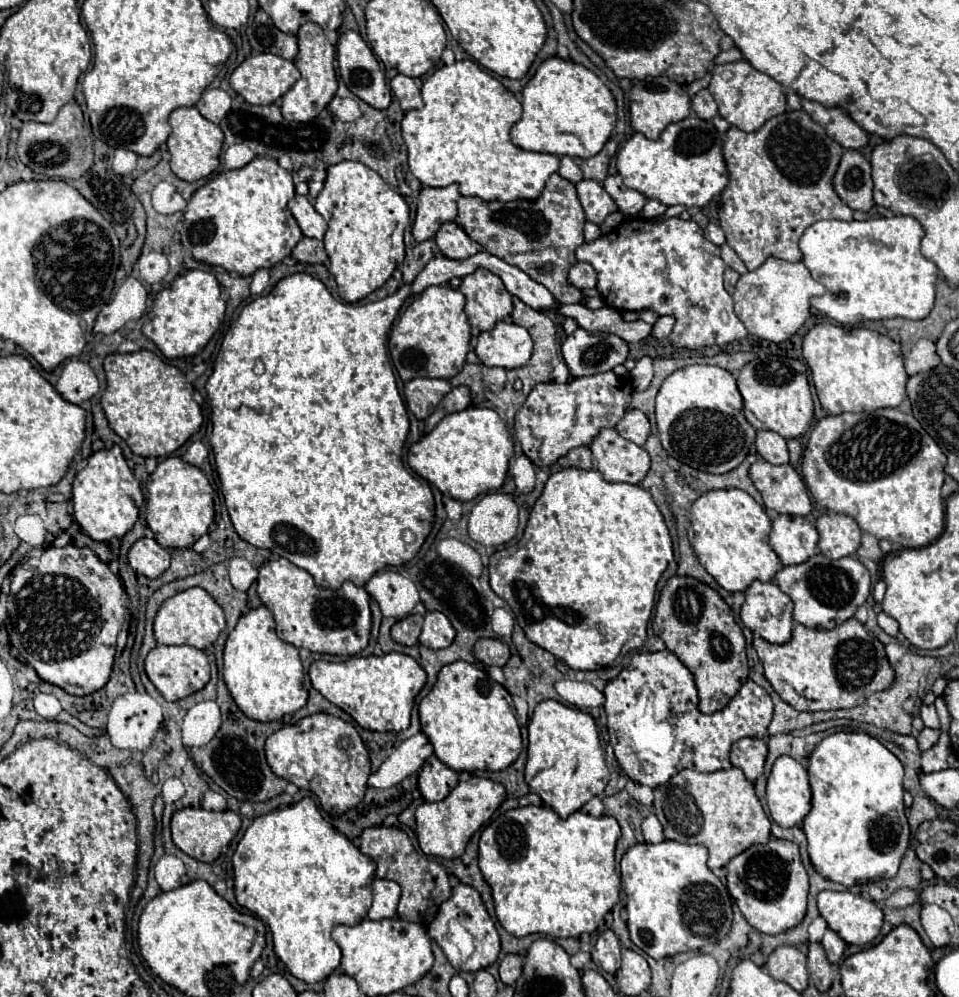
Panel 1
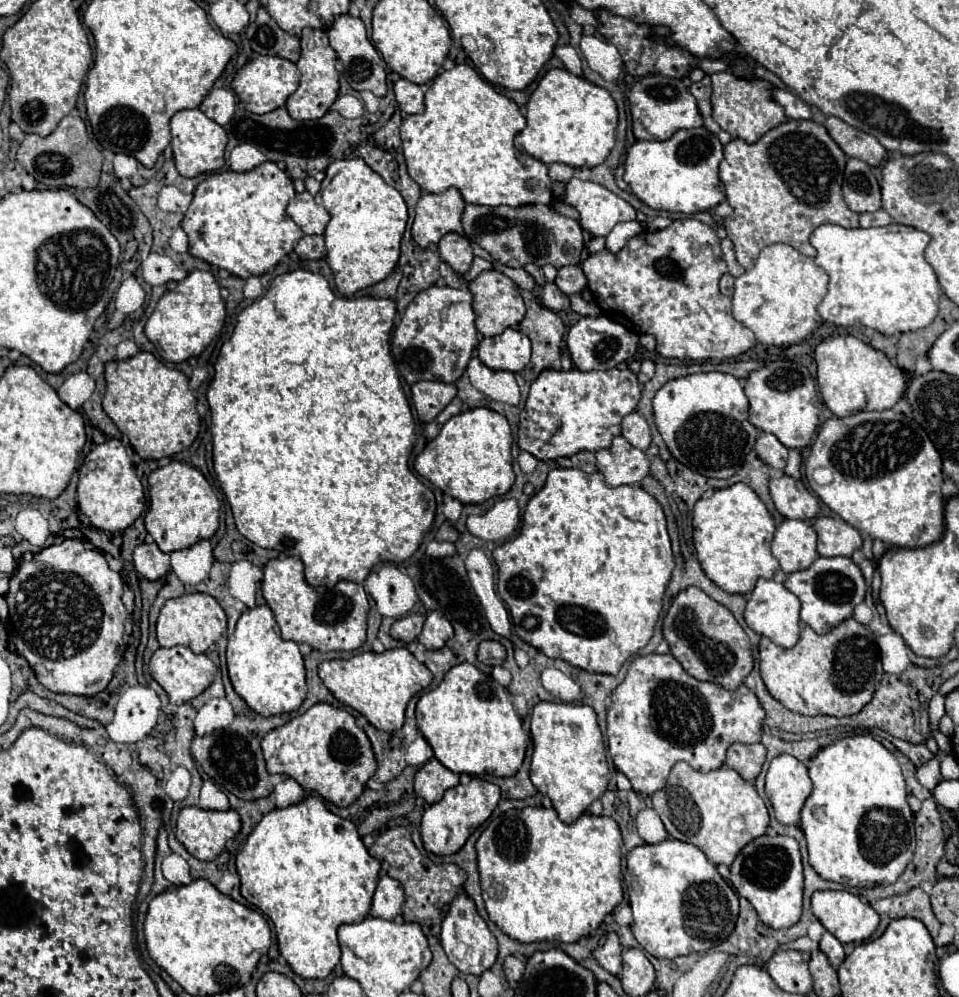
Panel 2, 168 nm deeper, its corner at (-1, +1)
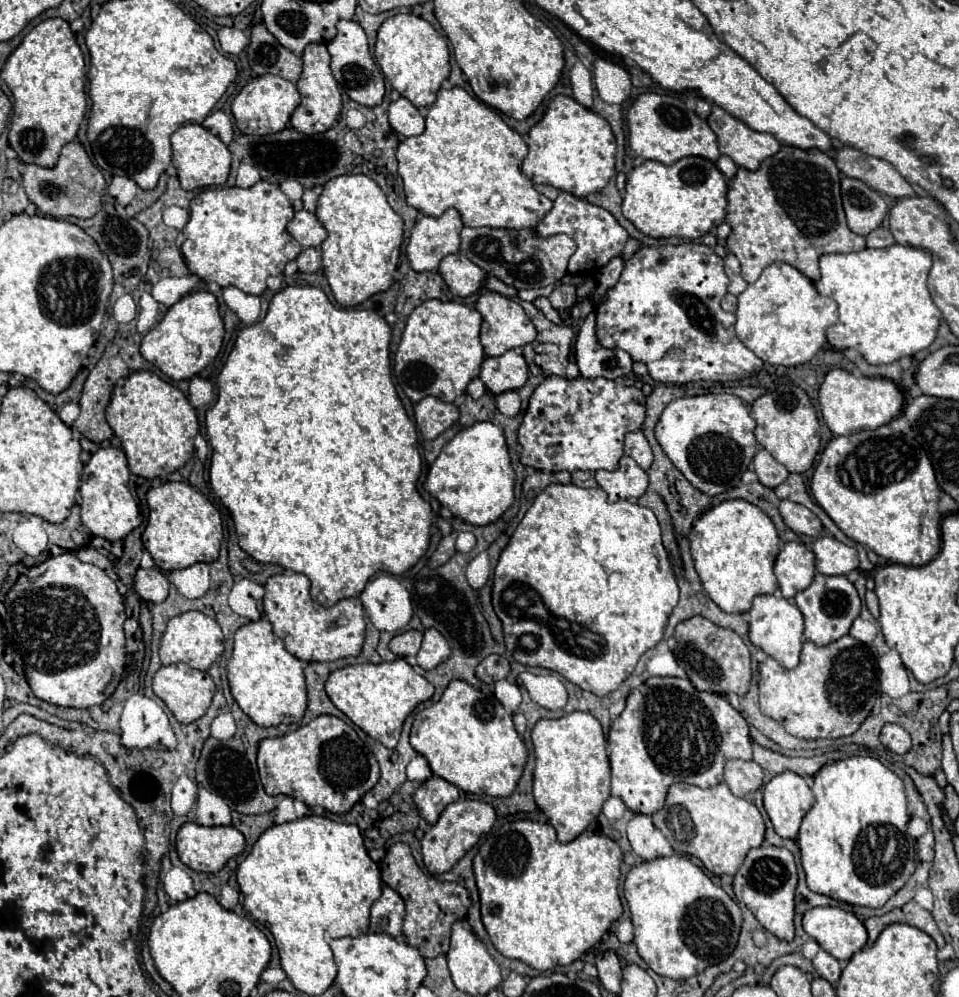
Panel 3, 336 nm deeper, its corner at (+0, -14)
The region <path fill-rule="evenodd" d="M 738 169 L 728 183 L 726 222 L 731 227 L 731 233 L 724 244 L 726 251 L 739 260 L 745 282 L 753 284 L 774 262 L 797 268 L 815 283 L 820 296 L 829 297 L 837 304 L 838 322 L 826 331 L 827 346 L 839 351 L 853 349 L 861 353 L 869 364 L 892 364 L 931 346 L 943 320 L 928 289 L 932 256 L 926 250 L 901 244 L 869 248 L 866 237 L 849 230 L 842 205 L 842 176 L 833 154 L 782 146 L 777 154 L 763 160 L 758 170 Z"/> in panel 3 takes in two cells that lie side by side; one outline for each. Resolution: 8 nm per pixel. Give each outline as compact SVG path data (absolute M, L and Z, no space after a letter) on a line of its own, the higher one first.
M782 146L777 154L770 156L763 160L758 170L749 171L745 168L738 168L735 177L728 183L727 191L727 215L726 222L731 227L731 233L725 240L726 251L733 254L739 260L741 274L745 282L753 284L753 282L759 279L760 274L768 269L768 266L774 264L774 262L783 262L784 264L790 264L793 268L797 268L799 272L802 272L804 276L807 276L811 282L817 283L820 280L820 259L824 254L829 253L849 253L849 252L860 252L860 250L867 247L866 237L854 234L847 227L846 214L842 205L840 180L842 176L838 170L833 154L820 152L820 150L800 150L793 146Z
M901 244L824 254L815 289L836 302L838 311L838 322L826 331L827 346L839 351L853 349L875 366L892 364L929 348L943 320L928 289L931 267L929 252Z

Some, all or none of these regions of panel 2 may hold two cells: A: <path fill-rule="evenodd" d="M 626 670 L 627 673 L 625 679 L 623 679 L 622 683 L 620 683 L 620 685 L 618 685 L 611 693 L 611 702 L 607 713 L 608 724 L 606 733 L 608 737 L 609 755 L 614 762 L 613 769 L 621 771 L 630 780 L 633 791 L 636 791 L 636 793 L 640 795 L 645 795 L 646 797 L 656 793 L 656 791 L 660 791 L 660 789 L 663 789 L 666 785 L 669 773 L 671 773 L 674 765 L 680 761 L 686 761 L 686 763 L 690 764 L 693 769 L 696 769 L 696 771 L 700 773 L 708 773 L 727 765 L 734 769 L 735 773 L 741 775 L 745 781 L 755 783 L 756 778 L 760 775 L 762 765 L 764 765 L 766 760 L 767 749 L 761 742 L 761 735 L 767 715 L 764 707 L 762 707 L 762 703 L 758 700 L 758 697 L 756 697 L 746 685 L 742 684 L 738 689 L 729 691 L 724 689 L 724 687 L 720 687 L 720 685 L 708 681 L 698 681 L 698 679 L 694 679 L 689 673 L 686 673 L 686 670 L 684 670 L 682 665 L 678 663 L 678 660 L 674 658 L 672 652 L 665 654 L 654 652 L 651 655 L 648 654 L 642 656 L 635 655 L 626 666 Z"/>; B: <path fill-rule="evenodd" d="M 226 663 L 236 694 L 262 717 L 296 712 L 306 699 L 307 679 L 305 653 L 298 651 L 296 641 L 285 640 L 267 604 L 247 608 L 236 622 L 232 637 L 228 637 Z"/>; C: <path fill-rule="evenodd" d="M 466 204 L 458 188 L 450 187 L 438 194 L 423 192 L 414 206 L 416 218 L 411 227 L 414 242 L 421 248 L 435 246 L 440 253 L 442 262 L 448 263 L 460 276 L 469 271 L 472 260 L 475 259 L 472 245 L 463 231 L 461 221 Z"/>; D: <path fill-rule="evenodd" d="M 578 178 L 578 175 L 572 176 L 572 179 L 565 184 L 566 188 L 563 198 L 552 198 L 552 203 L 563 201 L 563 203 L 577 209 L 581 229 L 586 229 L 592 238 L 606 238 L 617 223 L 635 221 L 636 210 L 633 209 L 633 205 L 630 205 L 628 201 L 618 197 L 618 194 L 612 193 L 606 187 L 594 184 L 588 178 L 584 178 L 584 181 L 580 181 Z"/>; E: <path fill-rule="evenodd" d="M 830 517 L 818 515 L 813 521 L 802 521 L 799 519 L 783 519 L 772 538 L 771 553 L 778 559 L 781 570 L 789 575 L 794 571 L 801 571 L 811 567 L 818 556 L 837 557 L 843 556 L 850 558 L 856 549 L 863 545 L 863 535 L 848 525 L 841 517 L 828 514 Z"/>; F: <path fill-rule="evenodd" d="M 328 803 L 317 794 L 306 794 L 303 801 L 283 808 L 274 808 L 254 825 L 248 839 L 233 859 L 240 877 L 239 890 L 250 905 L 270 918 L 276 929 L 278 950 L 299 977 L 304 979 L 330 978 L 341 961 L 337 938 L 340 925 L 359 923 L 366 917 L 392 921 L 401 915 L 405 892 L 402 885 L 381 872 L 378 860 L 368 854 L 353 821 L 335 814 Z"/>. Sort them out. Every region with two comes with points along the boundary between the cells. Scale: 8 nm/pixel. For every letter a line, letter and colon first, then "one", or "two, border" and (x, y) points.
A: two, border (760, 742), (734, 742), (726, 750), (724, 761), (726, 764)
B: one
C: two, border (465, 236), (458, 232), (450, 231), (436, 245)
D: one
E: two, border (811, 522), (816, 533), (816, 549), (819, 555)
F: two, border (382, 873), (375, 885), (369, 915)

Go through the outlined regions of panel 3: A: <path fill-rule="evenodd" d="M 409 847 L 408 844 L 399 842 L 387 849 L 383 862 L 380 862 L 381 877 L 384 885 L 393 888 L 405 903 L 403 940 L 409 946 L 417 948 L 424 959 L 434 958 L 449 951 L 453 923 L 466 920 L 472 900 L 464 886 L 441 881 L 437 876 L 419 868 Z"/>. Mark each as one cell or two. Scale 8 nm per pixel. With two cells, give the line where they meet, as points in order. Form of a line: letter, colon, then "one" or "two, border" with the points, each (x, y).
A: one

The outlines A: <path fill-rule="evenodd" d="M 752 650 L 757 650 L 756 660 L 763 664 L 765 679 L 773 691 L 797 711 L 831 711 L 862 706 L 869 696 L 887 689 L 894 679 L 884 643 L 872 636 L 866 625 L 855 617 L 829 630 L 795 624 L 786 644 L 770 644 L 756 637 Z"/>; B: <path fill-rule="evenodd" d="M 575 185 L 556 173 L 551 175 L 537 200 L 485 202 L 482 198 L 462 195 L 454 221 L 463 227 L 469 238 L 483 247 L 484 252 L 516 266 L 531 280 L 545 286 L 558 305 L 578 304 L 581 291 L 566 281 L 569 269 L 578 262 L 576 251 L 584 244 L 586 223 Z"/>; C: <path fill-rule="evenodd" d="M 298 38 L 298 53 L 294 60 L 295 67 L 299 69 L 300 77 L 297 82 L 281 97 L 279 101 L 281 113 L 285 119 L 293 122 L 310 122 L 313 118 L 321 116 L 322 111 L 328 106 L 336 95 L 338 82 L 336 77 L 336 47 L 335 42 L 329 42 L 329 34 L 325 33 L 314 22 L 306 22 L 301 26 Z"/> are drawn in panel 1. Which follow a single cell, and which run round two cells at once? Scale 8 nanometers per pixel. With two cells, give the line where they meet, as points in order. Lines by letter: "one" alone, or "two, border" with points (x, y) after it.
A: one
B: one
C: one

